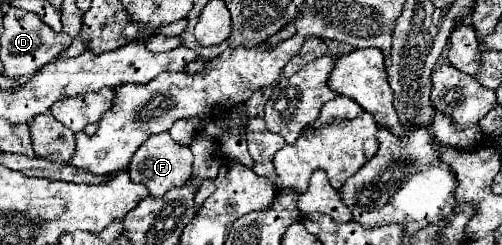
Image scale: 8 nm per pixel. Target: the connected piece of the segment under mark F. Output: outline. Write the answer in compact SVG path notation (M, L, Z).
M168 132L150 136L136 150L136 154L132 156L132 162L128 166L128 176L132 178L132 182L144 184L154 198L164 196L168 190L172 190L176 186L184 186L188 182L190 174L192 174L192 152L190 152L190 148L176 144Z

